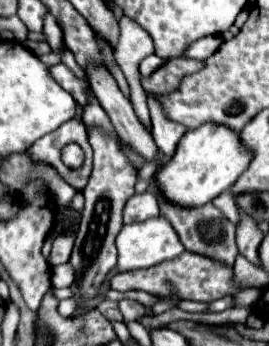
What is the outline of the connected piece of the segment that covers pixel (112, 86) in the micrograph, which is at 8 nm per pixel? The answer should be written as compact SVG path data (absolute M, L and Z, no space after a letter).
M90 66L90 88L96 94L102 108L108 112L110 120L114 122L114 130L118 132L118 138L134 148L134 152L140 152L140 156L146 162L156 160L158 146L154 144L152 134L140 124L136 118L130 100L120 92L114 76L106 68Z

